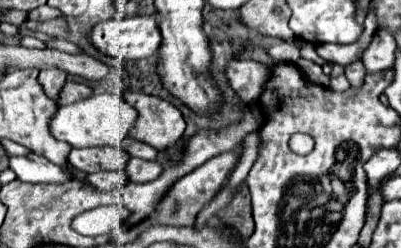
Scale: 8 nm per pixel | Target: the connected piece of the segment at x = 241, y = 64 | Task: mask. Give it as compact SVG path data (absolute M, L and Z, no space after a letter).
M230 61L228 79L232 81L232 87L242 97L244 103L252 103L260 97L264 83L270 77L270 67L260 61Z

